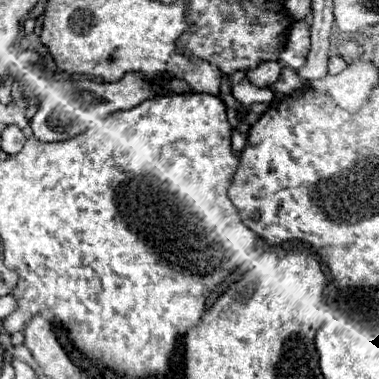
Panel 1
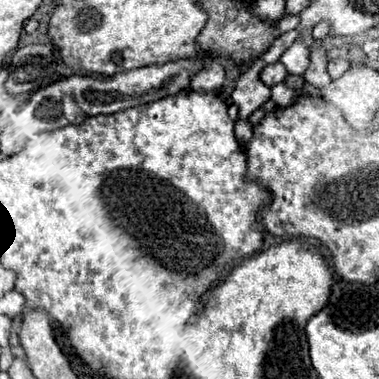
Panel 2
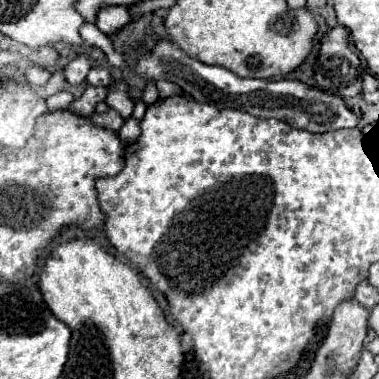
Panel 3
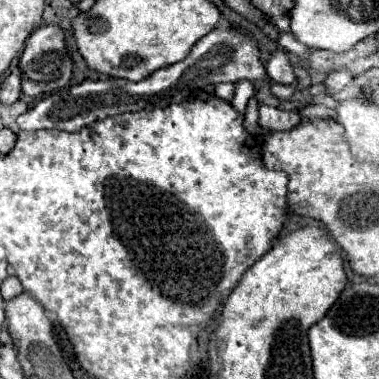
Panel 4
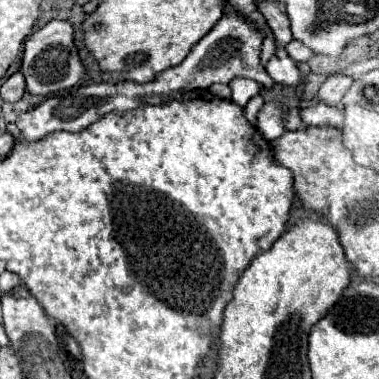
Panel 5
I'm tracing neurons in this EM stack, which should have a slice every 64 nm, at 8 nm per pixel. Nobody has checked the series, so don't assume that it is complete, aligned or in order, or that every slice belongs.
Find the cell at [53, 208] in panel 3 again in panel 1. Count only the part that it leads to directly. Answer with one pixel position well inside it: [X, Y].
[312, 174]

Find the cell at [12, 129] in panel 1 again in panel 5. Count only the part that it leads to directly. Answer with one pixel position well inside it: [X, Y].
[3, 144]

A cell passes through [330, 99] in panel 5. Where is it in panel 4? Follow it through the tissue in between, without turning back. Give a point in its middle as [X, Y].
[336, 81]

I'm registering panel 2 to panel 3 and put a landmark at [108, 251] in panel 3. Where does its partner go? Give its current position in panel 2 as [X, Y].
[266, 246]

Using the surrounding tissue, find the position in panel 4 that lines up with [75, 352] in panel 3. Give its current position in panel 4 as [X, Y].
[303, 352]

